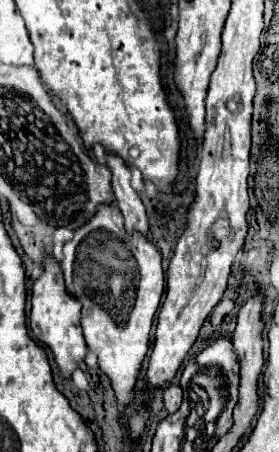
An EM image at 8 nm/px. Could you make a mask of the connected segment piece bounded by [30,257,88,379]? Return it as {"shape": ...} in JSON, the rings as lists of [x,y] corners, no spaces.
{"shape":[[[48,257],[44,263],[44,273],[34,283],[32,291],[32,315],[30,315],[30,329],[38,341],[48,345],[54,353],[54,361],[60,369],[60,375],[70,379],[76,369],[82,367],[88,347],[80,329],[80,303],[72,299],[70,293],[66,293],[64,277],[60,265]]]}

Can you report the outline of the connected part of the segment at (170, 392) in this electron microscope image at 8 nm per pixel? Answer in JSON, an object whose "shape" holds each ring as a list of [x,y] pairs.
{"shape":[[[170,383],[164,389],[164,407],[168,409],[168,413],[176,413],[180,409],[182,403],[182,389],[176,383]]]}

